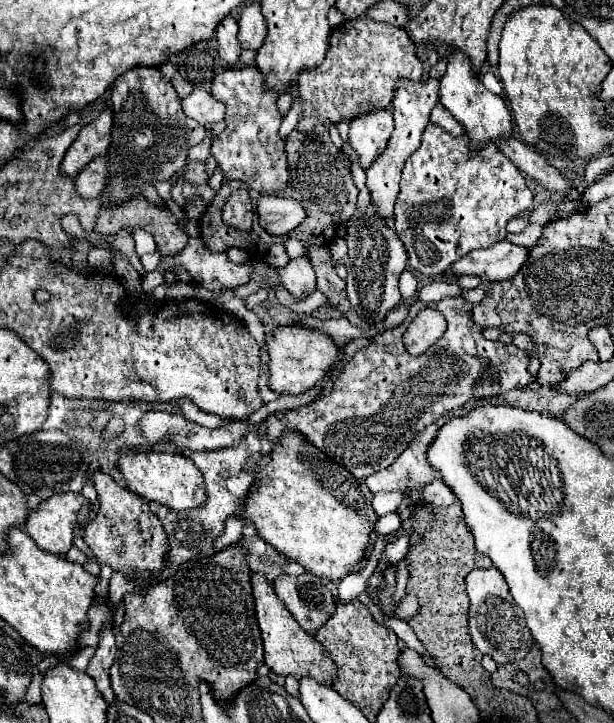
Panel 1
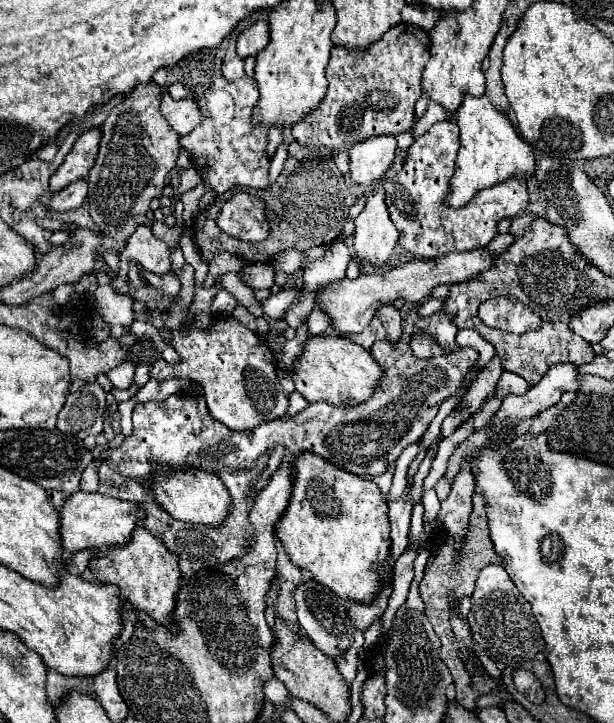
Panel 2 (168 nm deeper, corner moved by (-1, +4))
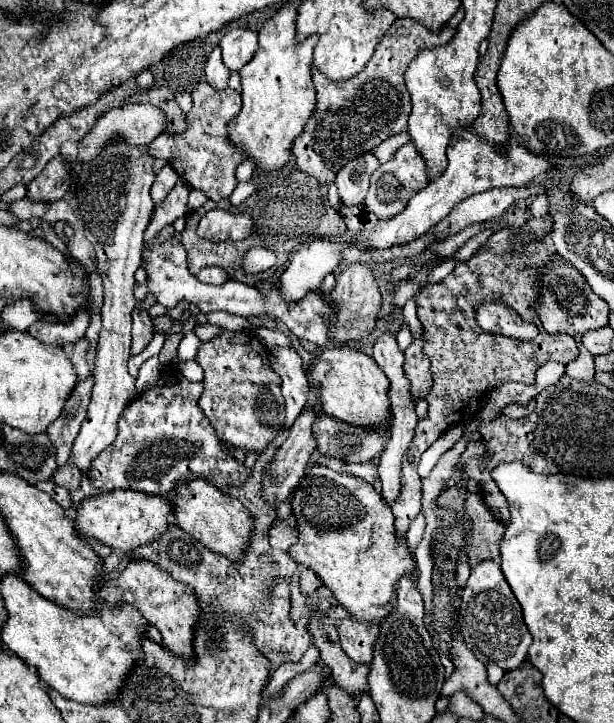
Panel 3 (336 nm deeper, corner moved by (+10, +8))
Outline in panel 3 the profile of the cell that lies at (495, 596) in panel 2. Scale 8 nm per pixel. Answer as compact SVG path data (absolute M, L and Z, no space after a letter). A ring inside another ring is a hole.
M483 560L475 568L471 568L471 576L461 594L459 608L459 628L469 646L469 650L481 660L501 666L503 670L513 670L521 666L527 658L527 650L531 646L531 632L523 622L521 606L511 592L501 566L493 560Z

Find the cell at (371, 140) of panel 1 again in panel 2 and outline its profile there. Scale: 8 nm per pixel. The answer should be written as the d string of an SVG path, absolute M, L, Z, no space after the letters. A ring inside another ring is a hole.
M374 136L366 142L354 144L350 150L350 176L352 182L370 186L372 180L384 176L396 154L394 136Z

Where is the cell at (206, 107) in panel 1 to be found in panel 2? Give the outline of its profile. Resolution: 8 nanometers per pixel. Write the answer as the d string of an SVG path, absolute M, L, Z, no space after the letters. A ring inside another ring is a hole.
M164 94L160 100L160 112L164 112L168 126L184 136L202 122L202 112L196 106L196 100L172 100L170 94Z

